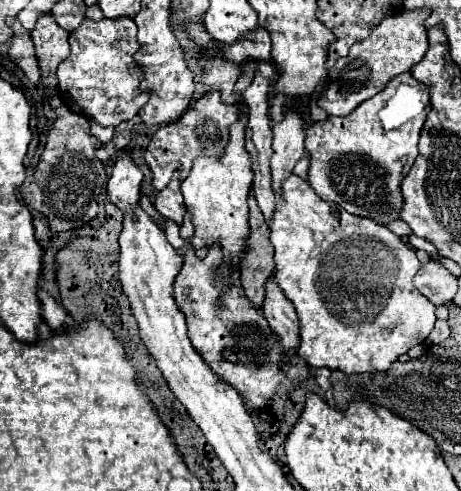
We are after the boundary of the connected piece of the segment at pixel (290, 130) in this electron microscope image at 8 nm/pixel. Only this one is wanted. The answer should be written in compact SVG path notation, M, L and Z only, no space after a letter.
M285 113L285 119L273 125L273 157L271 157L271 175L273 175L273 191L279 193L283 179L287 179L303 157L303 123L295 113Z

